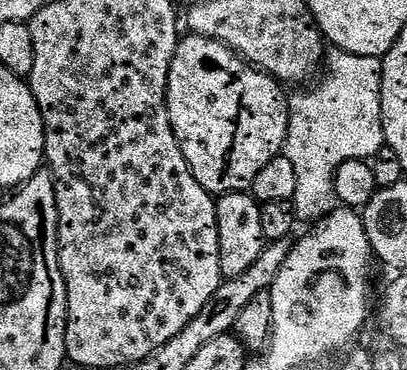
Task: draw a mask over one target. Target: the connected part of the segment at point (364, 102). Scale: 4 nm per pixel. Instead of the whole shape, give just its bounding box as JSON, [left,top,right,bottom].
[284,49,384,223]

